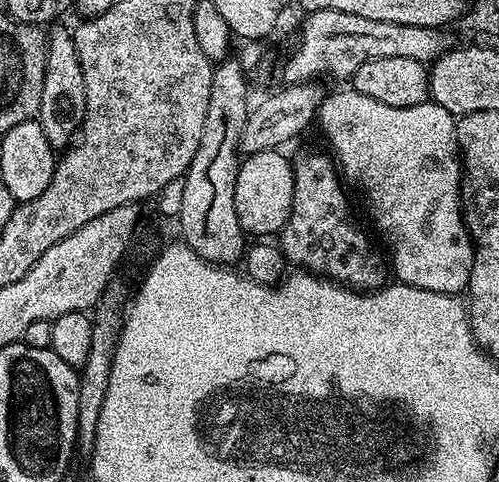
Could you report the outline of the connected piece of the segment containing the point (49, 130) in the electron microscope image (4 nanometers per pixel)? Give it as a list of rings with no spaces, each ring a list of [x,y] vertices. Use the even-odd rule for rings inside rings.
[[[53,26],[46,35],[46,77],[42,77],[42,105],[38,116],[46,141],[54,149],[67,148],[73,142],[86,113],[86,81],[82,77],[78,49],[72,40],[72,31],[60,26]]]

